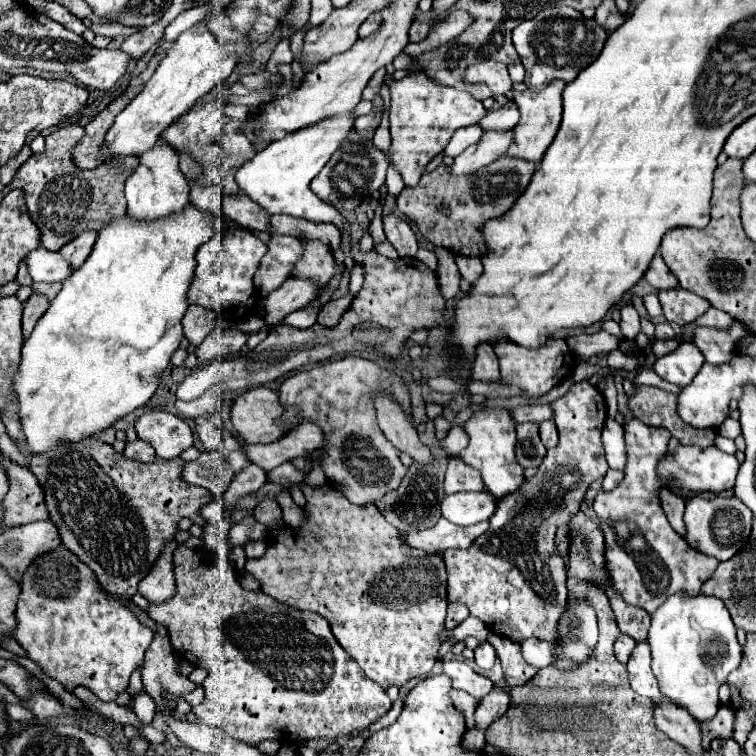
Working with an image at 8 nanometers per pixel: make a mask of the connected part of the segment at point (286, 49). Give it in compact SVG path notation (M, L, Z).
M282 38L282 40L280 40L280 44L276 46L274 54L270 56L270 62L268 62L268 66L266 66L266 68L270 68L272 72L276 72L276 75L281 76L278 64L280 64L280 62L290 64L292 60L294 60L294 54L292 54L292 50L290 50L290 38Z

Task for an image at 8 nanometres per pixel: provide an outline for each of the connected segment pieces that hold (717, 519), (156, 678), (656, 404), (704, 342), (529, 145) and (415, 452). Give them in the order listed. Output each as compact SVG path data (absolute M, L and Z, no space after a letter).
M694 496L686 502L686 512L684 512L684 526L686 526L686 534L684 540L688 542L688 546L696 548L698 552L706 554L706 556L714 556L716 560L730 560L748 540L750 530L752 530L752 510L734 498L700 498Z
M154 636L150 648L146 650L146 656L144 656L142 682L160 712L162 712L160 692L164 692L168 696L183 696L197 687L188 678L182 678L176 672L176 662L178 662L178 656L170 648L168 638Z
M634 386L634 394L628 396L628 408L632 414L650 426L664 426L680 444L712 446L716 430L698 430L688 426L676 412L676 394L650 386Z
M734 322L728 330L714 330L714 328L698 326L696 336L694 336L694 344L706 356L706 362L710 362L710 364L726 364L732 358L736 340L746 336L746 334L748 332L740 322Z
M554 80L550 82L542 92L514 92L514 100L520 106L520 122L514 128L514 142L508 148L508 156L518 156L524 160L530 160L534 164L538 164L546 152L546 148L550 146L550 142L554 140L558 126L560 126L560 118L562 118L562 90L564 90L566 82L562 80Z
M376 396L374 400L376 416L378 416L378 426L382 428L384 436L400 450L406 452L412 460L420 464L432 464L434 454L426 444L422 444L416 428L410 424L410 416L398 408L390 396Z

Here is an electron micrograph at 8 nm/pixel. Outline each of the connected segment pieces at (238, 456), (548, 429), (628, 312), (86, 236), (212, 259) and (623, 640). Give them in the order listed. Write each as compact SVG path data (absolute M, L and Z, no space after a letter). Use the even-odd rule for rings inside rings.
M234 450L234 452L224 452L224 454L228 456L230 466L234 468L234 472L240 472L242 468L246 468L246 466L248 466L248 462L246 462L246 458L244 458L244 454L242 454L242 452Z
M546 420L540 424L540 438L546 448L554 448L558 444L558 432L554 420Z
M626 304L622 308L622 320L620 320L621 331L624 332L626 340L635 340L641 331L641 319L632 304Z
M80 232L74 240L70 240L70 244L64 244L60 254L74 266L82 266L86 262L86 258L90 256L92 252L92 246L96 242L96 232Z
M218 228L216 236L202 244L196 252L196 270L188 292L188 304L198 304L214 312L246 306L248 284L252 284L252 272L258 270L260 258L266 254L266 250L266 244L258 240L252 232L246 232L242 228Z
M620 634L620 636L616 638L616 642L614 642L614 654L616 654L618 662L626 664L628 658L630 658L630 654L632 654L632 650L634 650L634 646L636 646L636 640L634 640L632 636Z

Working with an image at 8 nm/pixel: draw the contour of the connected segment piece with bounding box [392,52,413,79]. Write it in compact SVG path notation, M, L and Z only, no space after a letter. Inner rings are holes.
M404 52L399 54L393 61L393 66L395 69L392 75L395 79L401 79L405 75L405 69L412 63L413 58L408 56Z

